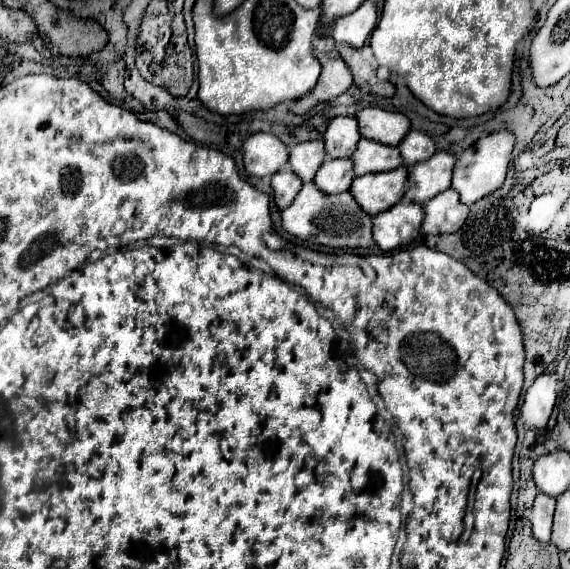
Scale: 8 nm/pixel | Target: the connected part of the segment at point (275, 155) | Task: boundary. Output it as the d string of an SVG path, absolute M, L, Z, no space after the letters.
M268 132L250 134L242 142L244 168L250 176L268 178L288 162L288 148Z

